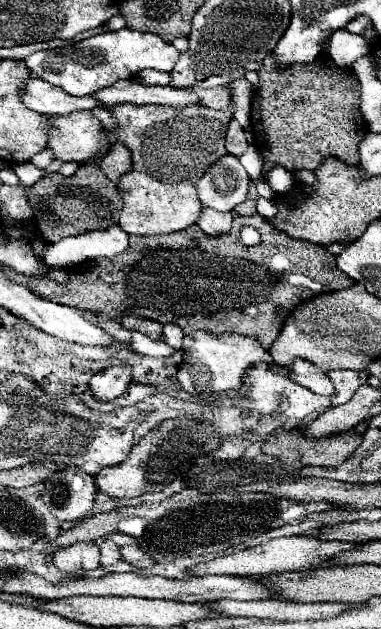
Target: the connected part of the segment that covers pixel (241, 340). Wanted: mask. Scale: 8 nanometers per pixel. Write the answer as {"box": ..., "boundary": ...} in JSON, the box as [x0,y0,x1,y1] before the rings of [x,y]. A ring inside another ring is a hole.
{"box":[178,330,272,394],"boundary":[[[196,330],[184,336],[184,362],[178,368],[178,380],[184,390],[192,394],[200,392],[224,392],[238,390],[242,386],[242,376],[248,366],[258,362],[272,362],[272,356],[260,346],[260,342],[252,336],[240,334],[210,334],[204,330]]]}

